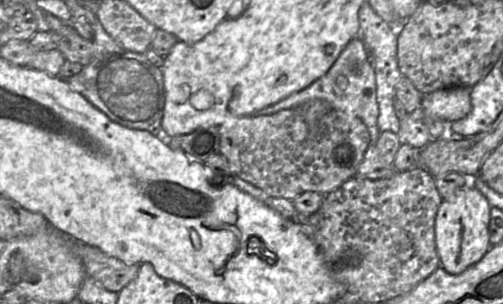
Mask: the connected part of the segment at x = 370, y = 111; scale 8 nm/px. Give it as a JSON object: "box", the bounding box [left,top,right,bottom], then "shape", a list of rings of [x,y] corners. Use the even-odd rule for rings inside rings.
{"box":[248,37,381,144],"shape":[[[354,37],[345,46],[330,69],[309,86],[270,106],[249,114],[248,117],[268,115],[280,110],[299,107],[313,99],[322,99],[330,104],[331,109],[341,110],[359,117],[368,128],[371,144],[377,142],[381,132],[377,125],[379,107],[376,97],[375,72],[370,54],[360,37]]]}

